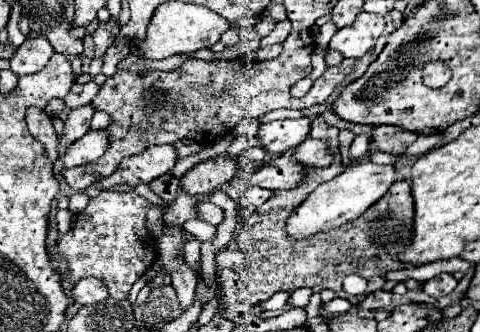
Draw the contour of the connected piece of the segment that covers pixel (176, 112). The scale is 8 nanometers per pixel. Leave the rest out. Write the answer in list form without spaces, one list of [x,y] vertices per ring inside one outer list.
[[[284,44],[284,46],[286,48],[276,58],[266,60],[266,62],[254,60],[254,62],[242,64],[240,60],[210,60],[208,62],[208,60],[190,58],[180,68],[176,68],[172,72],[144,70],[144,74],[138,74],[138,72],[130,72],[130,70],[116,70],[116,74],[108,76],[106,82],[102,84],[96,100],[92,100],[96,110],[108,112],[108,116],[112,116],[112,124],[108,128],[104,128],[104,132],[112,134],[112,142],[108,144],[108,152],[104,152],[104,156],[100,160],[96,160],[94,164],[84,164],[78,168],[62,170],[62,176],[66,178],[66,182],[74,190],[84,190],[84,188],[88,188],[88,184],[96,182],[96,178],[112,174],[122,158],[140,154],[152,144],[172,144],[176,140],[188,138],[188,140],[196,140],[202,146],[208,146],[216,140],[216,136],[228,134],[242,118],[260,118],[266,112],[276,110],[276,108],[302,110],[316,104],[322,104],[332,94],[332,90],[341,84],[354,68],[352,58],[342,60],[340,66],[328,67],[322,76],[314,82],[305,97],[295,98],[290,94],[290,88],[292,88],[292,84],[296,84],[300,78],[304,78],[310,72],[312,46],[310,44],[296,44],[296,46]]]

